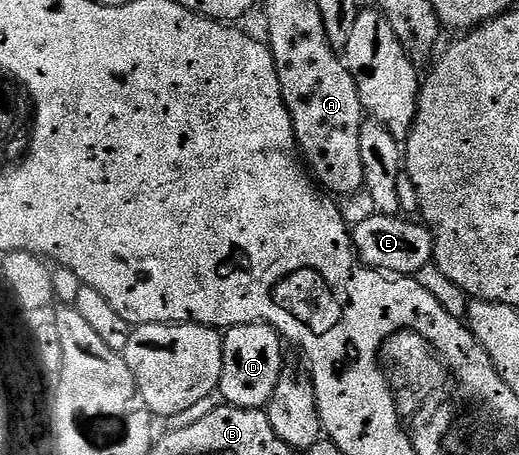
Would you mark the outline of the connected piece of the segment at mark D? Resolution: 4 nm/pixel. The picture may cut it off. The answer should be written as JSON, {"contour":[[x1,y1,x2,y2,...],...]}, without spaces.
{"contour":[[263,322,231,326,223,333,221,384,218,392,230,406,245,410,263,409,270,402,280,378,284,340,278,330]]}

